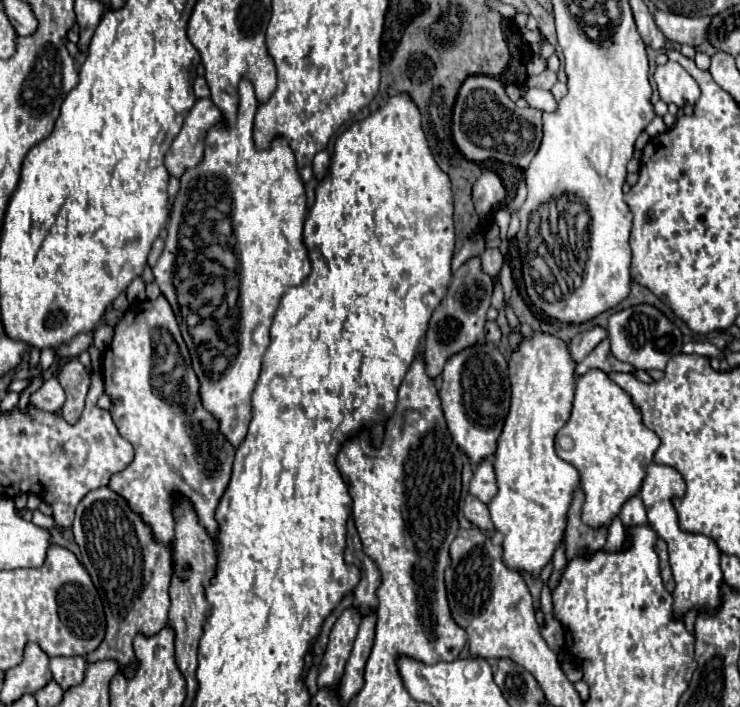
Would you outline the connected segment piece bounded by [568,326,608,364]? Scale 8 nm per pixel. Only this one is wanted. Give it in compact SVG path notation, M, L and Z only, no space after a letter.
M594 326L592 330L574 336L572 342L570 342L570 346L568 346L572 362L576 362L576 364L582 362L606 336L608 336L608 332L604 328L600 328L600 326Z

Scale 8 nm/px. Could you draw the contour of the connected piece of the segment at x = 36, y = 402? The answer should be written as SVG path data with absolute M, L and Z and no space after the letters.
M56 376L50 378L48 382L44 382L34 394L30 394L30 404L44 412L52 412L52 414L60 412L60 408L64 404L64 390L58 384Z

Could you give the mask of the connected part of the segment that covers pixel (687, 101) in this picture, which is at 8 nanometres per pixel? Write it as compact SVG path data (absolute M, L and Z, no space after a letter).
M668 60L658 66L654 72L654 80L658 86L658 94L666 104L676 104L678 108L694 106L696 98L700 98L700 88L696 80L678 64Z

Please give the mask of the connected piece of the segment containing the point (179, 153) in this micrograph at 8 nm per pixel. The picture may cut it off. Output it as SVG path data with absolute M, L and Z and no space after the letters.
M210 98L196 100L194 108L184 120L180 134L174 138L168 154L166 168L174 178L180 178L184 170L194 168L204 158L204 140L208 130L220 120L220 110Z

